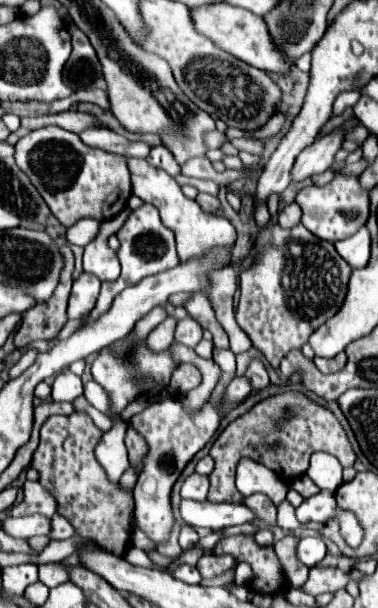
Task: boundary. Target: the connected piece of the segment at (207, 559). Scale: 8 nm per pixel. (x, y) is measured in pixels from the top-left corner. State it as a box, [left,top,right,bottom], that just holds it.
[197,552,233,578]

